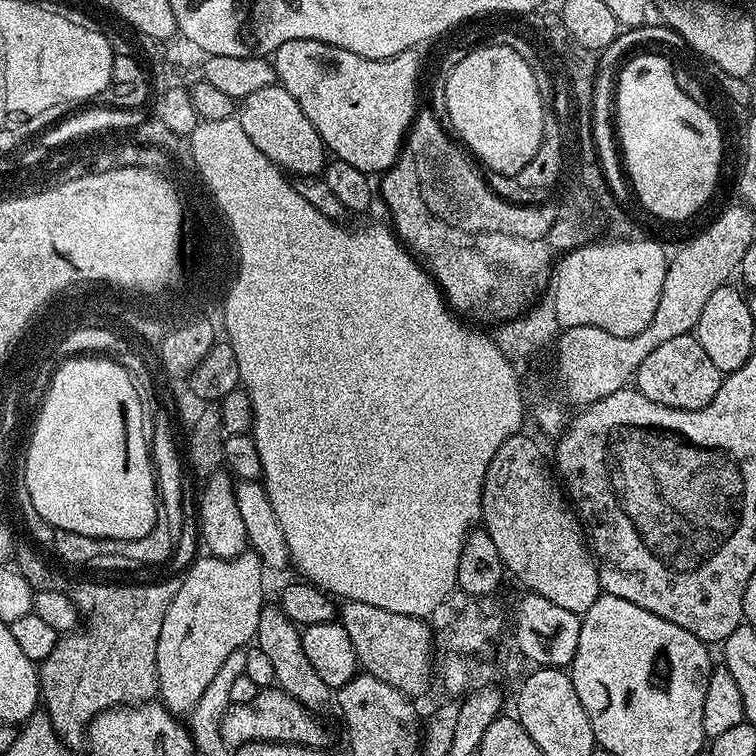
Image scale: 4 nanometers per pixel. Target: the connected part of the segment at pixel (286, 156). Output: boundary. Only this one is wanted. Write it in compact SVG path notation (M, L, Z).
M279 83L254 90L245 100L239 101L238 119L246 138L266 154L266 158L277 168L296 178L316 178L326 167L326 149L318 130L310 126L310 118L302 114L302 106L280 87Z

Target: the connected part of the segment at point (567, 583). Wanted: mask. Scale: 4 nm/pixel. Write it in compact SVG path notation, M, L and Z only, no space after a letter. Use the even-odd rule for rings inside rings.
M525 433L511 436L498 448L487 467L481 496L481 521L498 549L505 569L524 584L527 591L582 616L602 594L597 561L589 546L582 522L555 478L539 446Z

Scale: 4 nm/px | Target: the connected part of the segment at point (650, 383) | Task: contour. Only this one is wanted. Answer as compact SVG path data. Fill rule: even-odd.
M689 334L670 338L670 342L662 342L658 350L646 354L642 366L638 366L636 371L634 387L655 404L678 410L698 410L710 403L714 394L718 394L723 381L724 376L718 366L710 362L706 350L702 350L695 335Z

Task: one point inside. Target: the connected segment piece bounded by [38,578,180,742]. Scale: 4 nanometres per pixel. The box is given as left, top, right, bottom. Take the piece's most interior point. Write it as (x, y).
(111, 662)

